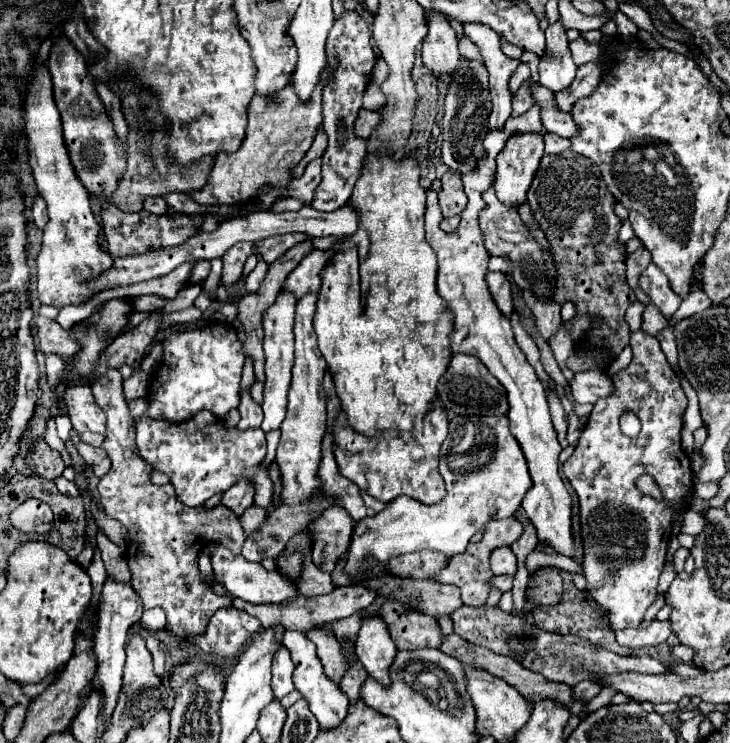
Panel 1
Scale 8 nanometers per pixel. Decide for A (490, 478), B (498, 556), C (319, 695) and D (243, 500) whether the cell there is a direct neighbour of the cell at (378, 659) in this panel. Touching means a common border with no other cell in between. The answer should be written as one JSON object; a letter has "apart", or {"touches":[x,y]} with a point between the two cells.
{"A":"apart","B":"apart","C":"apart","D":"apart"}

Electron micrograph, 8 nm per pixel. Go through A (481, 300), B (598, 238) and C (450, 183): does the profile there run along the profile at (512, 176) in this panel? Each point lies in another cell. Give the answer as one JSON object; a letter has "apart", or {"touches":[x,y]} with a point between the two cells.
{"A":{"touches":[506,143]},"B":{"touches":[533,177]},"C":"apart"}

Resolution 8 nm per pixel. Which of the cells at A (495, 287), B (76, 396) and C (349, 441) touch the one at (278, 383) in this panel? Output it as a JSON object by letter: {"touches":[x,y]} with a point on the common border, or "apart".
{"A":"apart","B":"apart","C":"apart"}

